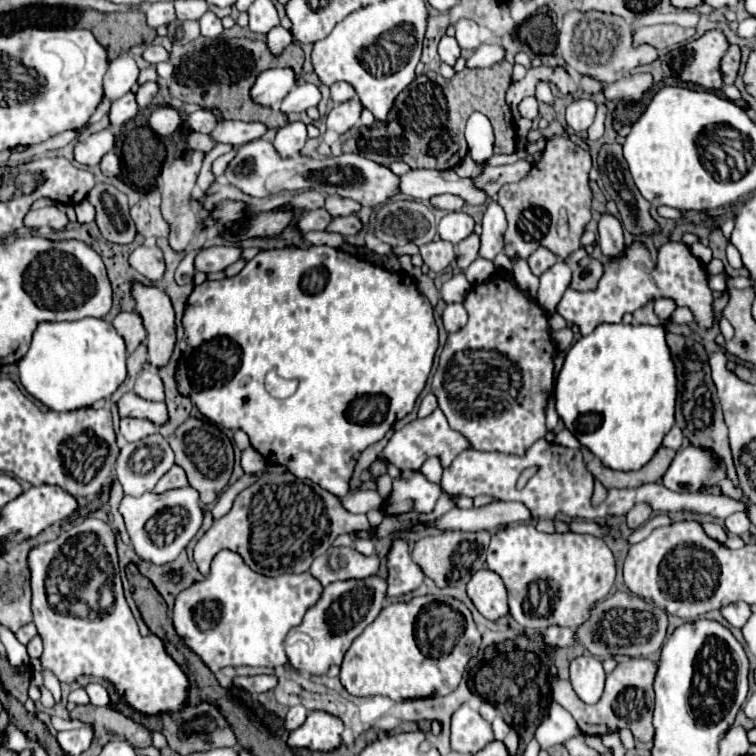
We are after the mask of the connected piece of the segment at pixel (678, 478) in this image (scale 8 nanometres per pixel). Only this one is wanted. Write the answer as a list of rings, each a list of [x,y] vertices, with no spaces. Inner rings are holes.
[[[692,446],[680,448],[664,474],[664,486],[672,492],[700,492],[702,488],[720,488],[720,494],[742,500],[744,494],[726,474],[724,462],[716,452]]]

